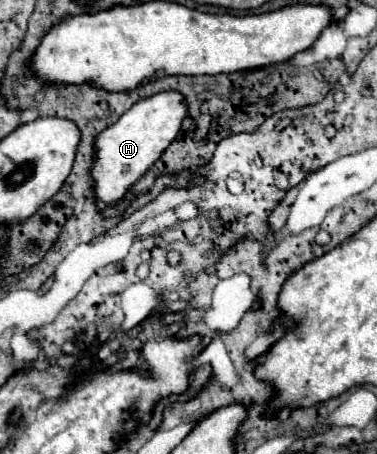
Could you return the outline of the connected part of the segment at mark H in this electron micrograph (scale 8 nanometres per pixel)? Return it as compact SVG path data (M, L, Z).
M157 93L155 97L137 101L127 113L123 113L123 117L119 117L117 123L113 123L111 127L97 133L95 141L93 141L93 163L89 167L89 175L93 181L93 193L95 193L97 201L101 201L109 207L121 203L125 193L157 163L157 159L163 155L163 151L177 137L179 125L185 115L187 115L187 107L183 105L183 97L179 97L179 93Z

